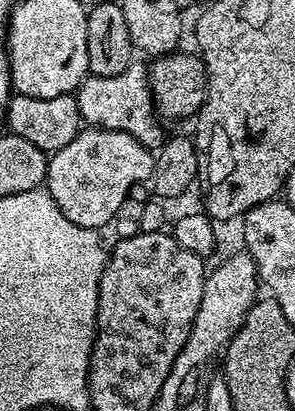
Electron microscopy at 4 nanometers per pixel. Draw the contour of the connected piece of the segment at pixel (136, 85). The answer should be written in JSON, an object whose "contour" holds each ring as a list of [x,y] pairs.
{"contour":[[[140,59],[133,60],[132,65],[126,67],[126,71],[118,71],[118,75],[85,77],[74,96],[80,108],[81,122],[97,129],[122,131],[153,151],[159,150],[164,144],[166,132],[160,126],[162,121],[157,114],[156,105],[152,102],[145,62],[140,62]]]}

